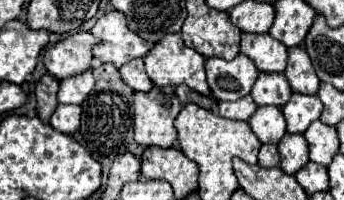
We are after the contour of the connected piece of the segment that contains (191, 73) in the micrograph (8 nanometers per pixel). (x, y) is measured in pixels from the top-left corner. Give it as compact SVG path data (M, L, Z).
M179 33L165 35L145 57L145 71L157 87L187 85L193 91L211 97L205 77L205 57L185 47Z

